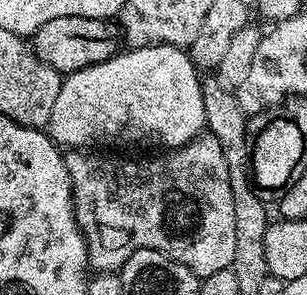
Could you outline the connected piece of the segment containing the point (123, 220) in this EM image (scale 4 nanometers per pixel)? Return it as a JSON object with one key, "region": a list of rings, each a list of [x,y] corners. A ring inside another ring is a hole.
{"region":[[[209,134],[197,136],[195,140],[189,140],[184,147],[167,151],[163,160],[154,160],[147,168],[129,168],[126,164],[122,164],[117,168],[108,157],[97,156],[96,153],[97,151],[94,150],[87,152],[70,150],[65,153],[68,174],[70,175],[70,185],[74,195],[74,217],[78,223],[78,229],[86,237],[86,249],[90,259],[90,268],[95,273],[117,273],[124,266],[124,262],[128,262],[128,258],[132,258],[132,254],[136,254],[136,250],[144,250],[145,248],[162,252],[168,258],[188,266],[188,270],[192,270],[192,274],[196,274],[199,278],[208,274],[216,274],[216,270],[233,268],[234,259],[236,258],[236,206],[232,198],[232,182],[228,182],[228,166],[224,162],[224,150],[220,150],[220,142],[216,142],[214,136]]]}

